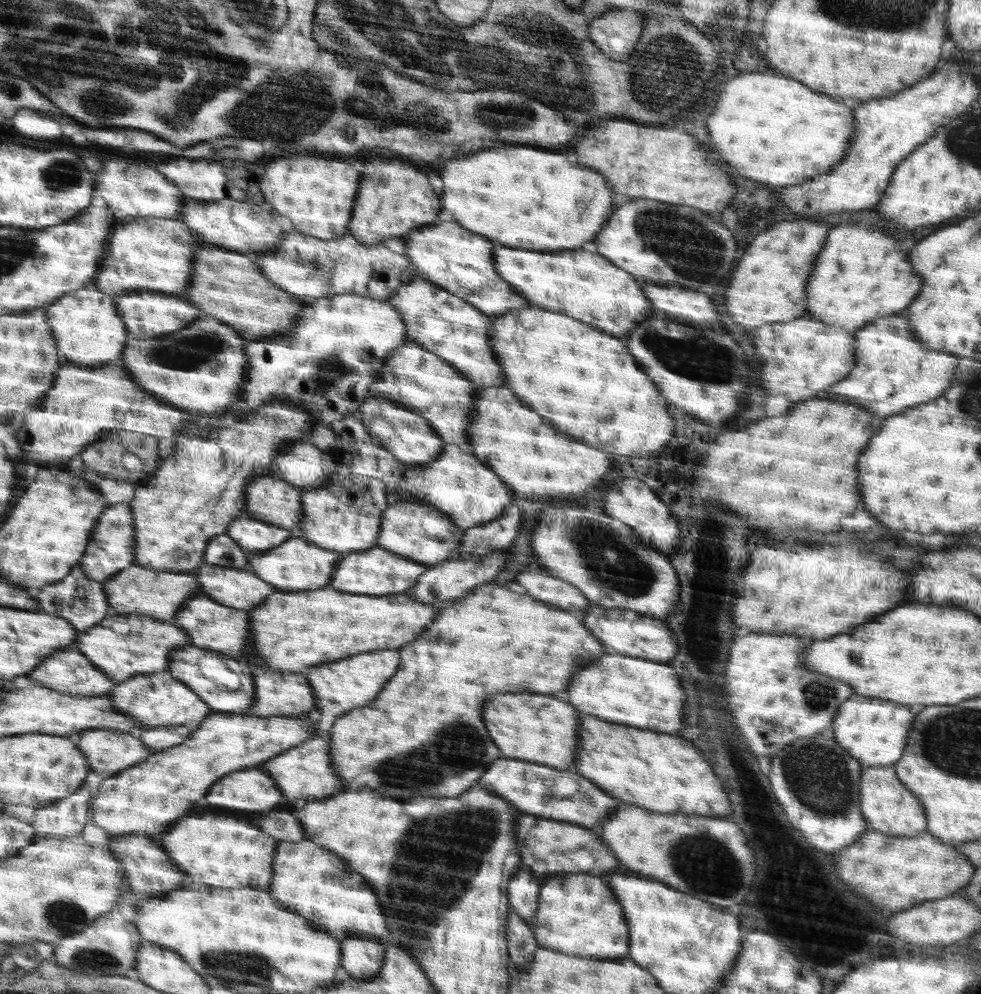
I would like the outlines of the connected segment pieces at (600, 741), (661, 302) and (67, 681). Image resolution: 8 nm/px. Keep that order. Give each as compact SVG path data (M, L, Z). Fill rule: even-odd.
M586 716L586 722L582 722L582 758L578 758L574 768L578 774L594 778L602 790L610 790L624 802L646 810L700 816L730 814L728 798L708 762L690 742L672 734L638 730Z
M642 282L646 295L652 301L653 308L666 312L669 316L683 321L717 322L717 312L714 303L708 296L688 290L688 288L670 287L657 283Z
M68 648L62 654L54 654L50 662L42 662L34 674L27 674L20 682L40 682L62 694L103 696L116 686L115 680L108 676L96 663L86 660L81 651Z

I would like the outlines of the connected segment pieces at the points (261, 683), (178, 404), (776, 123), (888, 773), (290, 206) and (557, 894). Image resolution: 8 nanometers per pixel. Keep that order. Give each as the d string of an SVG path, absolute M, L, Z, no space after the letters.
M255 674L256 702L248 714L257 717L318 717L320 707L310 679L302 674Z
M209 314L198 318L188 328L170 333L168 336L148 340L128 338L120 361L126 364L134 380L148 390L150 395L158 396L162 403L190 414L212 416L228 412L236 402L245 397L246 385L249 384L250 364L246 353L246 341L233 327Z
M769 70L728 80L714 114L706 120L706 130L722 162L734 168L736 174L772 190L802 184L841 165L852 146L856 117L854 110L842 102Z
M894 765L868 767L861 774L860 808L870 831L892 836L918 836L926 831L925 810L919 798L912 794L897 777Z
M276 153L270 160L262 170L259 187L263 199L270 202L277 214L288 216L296 231L314 238L332 240L348 234L361 172L346 161L326 156Z
M554 873L541 884L538 912L531 931L538 947L577 957L623 959L630 953L630 926L624 906L601 876L588 873Z

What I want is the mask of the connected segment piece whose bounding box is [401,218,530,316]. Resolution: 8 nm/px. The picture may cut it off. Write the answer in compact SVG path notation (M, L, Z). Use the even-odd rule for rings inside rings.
M448 218L437 225L426 225L401 240L406 254L422 278L437 283L458 298L472 303L478 310L494 316L508 313L509 310L529 308L528 299L516 293L516 287L506 282L498 273L494 261L496 253L492 252L494 244L490 242L492 239L486 240L485 236L472 234L470 230Z

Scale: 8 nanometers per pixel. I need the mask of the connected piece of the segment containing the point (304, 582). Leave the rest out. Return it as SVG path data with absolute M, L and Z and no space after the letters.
M291 536L288 541L270 552L247 555L246 570L259 575L266 582L273 583L278 590L309 591L330 585L334 572L338 564L344 560L346 553L326 550L313 542L308 542L307 539Z

